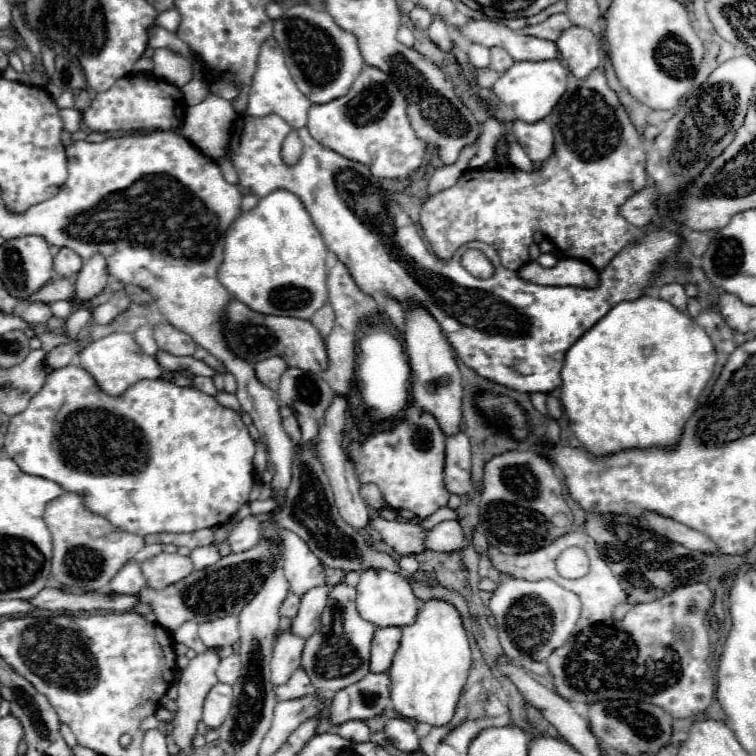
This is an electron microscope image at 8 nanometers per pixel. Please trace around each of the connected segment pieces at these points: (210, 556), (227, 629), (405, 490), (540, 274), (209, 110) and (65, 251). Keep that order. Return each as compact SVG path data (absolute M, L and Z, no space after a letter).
M210 544L210 546L194 548L194 550L192 550L192 554L190 554L190 558L192 558L192 562L194 562L194 568L196 568L196 570L200 570L200 568L208 568L208 566L216 564L222 556L220 556L218 548L216 548L214 544Z
M224 616L198 626L198 636L206 646L234 646L240 638L238 616Z
M410 406L404 418L390 430L368 436L362 444L348 446L348 456L354 462L354 470L362 484L372 482L384 494L384 500L392 508L406 508L420 518L434 514L448 504L450 492L444 488L444 442L446 436L440 430L434 416Z
M574 258L560 260L554 268L542 268L538 262L530 260L524 268L518 270L524 280L532 284L544 284L544 286L576 286L576 288L596 288L598 286L598 272Z
M209 94L200 104L187 108L180 134L186 140L192 140L192 144L196 144L204 156L218 160L226 156L234 120L236 112L232 108L232 102Z
M62 248L56 256L54 256L54 270L56 274L70 278L74 274L78 274L82 268L82 260L80 256L76 256L76 252L72 252L70 248Z

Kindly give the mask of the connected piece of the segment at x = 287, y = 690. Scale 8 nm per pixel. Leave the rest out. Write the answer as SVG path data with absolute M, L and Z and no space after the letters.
M298 668L286 684L282 684L282 686L276 688L278 700L300 698L304 694L316 694L316 688L310 684L310 678L308 678L308 674L302 668Z

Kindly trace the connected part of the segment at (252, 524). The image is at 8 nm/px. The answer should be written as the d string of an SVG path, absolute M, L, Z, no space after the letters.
M246 516L232 528L228 540L230 540L232 552L244 552L244 550L256 546L260 542L260 538L262 538L260 522L256 520L256 516Z

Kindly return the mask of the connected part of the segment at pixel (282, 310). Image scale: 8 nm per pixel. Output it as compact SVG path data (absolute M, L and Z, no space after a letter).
M276 190L260 198L252 210L242 212L228 228L218 280L256 312L308 320L328 298L326 254L328 248L300 198L288 190Z

